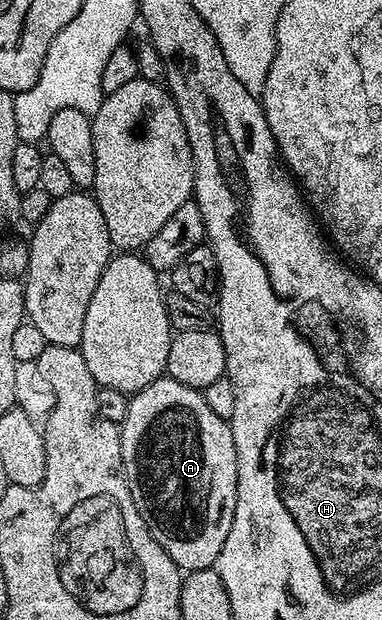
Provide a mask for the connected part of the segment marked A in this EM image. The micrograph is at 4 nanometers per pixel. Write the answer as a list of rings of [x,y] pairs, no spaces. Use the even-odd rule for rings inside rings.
[[[170,377],[154,379],[149,385],[145,385],[145,389],[134,392],[130,396],[130,400],[129,413],[125,413],[125,421],[119,429],[123,476],[127,479],[129,493],[137,505],[149,533],[153,533],[153,537],[161,545],[161,549],[165,549],[165,553],[169,553],[169,557],[179,567],[180,572],[200,571],[206,567],[214,568],[221,553],[221,545],[225,545],[225,537],[229,537],[229,525],[233,525],[233,513],[237,505],[237,445],[233,445],[230,422],[217,417],[217,413],[213,413],[213,409],[209,409],[209,405],[205,405],[205,397],[200,388],[181,385],[181,381]]]

